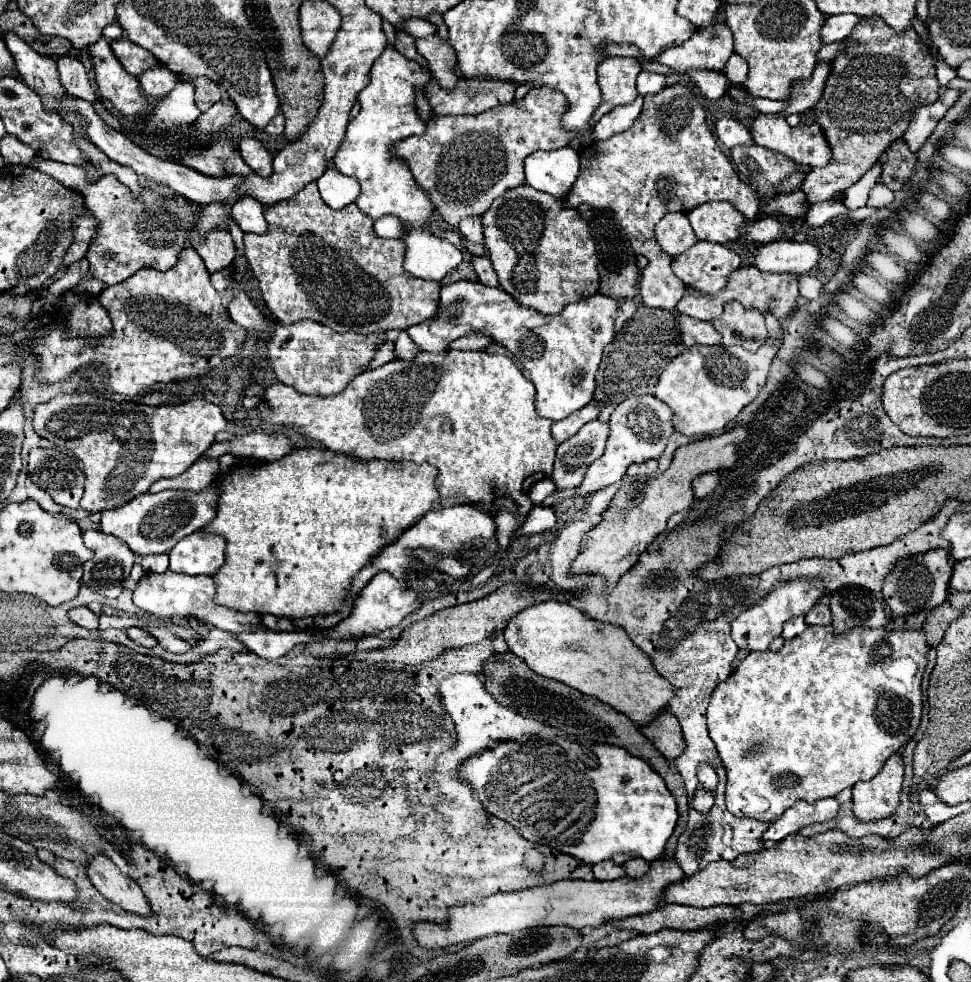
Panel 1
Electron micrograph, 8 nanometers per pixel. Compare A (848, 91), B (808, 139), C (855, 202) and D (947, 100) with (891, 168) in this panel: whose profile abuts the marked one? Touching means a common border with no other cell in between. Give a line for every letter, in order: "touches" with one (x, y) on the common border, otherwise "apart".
A: touches (888, 145)
B: apart
C: touches (881, 169)
D: touches (908, 146)

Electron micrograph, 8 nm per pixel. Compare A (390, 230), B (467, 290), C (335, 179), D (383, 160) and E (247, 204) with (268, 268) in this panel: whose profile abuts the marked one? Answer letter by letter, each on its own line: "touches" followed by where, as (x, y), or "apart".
A: touches (380, 235)
B: touches (431, 316)
C: touches (327, 202)
D: touches (409, 272)
E: touches (268, 225)

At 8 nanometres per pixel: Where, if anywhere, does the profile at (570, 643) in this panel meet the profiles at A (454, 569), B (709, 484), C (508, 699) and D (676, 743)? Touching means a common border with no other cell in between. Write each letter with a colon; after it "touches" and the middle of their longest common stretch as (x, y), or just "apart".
A: apart
B: apart
C: touches (573, 688)
D: touches (655, 718)

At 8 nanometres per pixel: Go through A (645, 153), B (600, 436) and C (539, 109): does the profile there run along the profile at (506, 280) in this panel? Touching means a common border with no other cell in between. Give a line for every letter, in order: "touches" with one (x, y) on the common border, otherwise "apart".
A: touches (565, 206)
B: apart
C: touches (499, 196)

